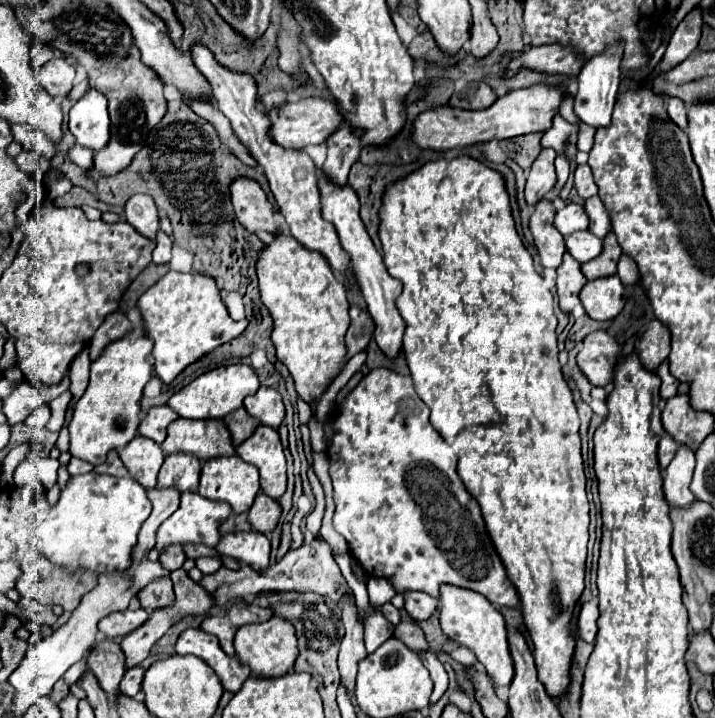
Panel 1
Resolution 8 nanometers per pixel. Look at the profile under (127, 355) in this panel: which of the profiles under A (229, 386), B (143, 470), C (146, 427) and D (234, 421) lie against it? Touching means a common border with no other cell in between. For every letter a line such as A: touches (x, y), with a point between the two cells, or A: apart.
A: apart
B: touches (127, 442)
C: touches (139, 424)
D: apart

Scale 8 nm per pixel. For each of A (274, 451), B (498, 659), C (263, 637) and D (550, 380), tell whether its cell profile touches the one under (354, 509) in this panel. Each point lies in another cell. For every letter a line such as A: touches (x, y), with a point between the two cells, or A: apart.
A: apart
B: touches (467, 589)
C: apart
D: touches (466, 489)

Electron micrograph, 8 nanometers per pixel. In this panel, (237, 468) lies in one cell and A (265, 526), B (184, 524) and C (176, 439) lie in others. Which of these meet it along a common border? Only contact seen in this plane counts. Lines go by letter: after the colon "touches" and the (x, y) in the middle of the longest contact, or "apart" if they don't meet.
A: touches (252, 503)
B: touches (216, 500)
C: touches (218, 456)

